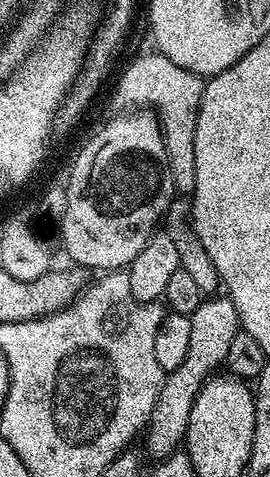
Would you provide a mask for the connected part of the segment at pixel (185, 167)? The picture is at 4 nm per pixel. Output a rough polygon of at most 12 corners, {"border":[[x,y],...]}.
{"border":[[164,54],[116,82],[120,108],[154,112],[172,185],[196,187],[194,136],[205,79]]}

